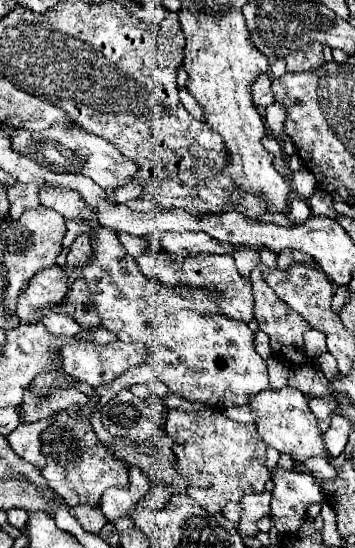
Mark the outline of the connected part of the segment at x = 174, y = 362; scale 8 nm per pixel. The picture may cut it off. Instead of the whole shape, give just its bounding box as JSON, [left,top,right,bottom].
[40,188,268,408]

